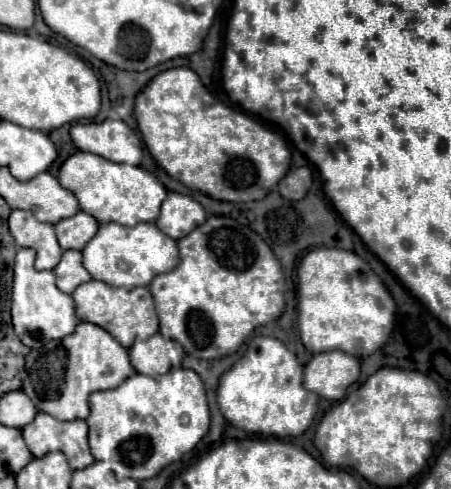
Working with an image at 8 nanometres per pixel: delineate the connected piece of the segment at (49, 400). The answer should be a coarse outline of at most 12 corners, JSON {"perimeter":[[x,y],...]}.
{"perimeter":[[80,322],[26,356],[40,412],[86,420],[88,396],[134,374],[128,350]]}

